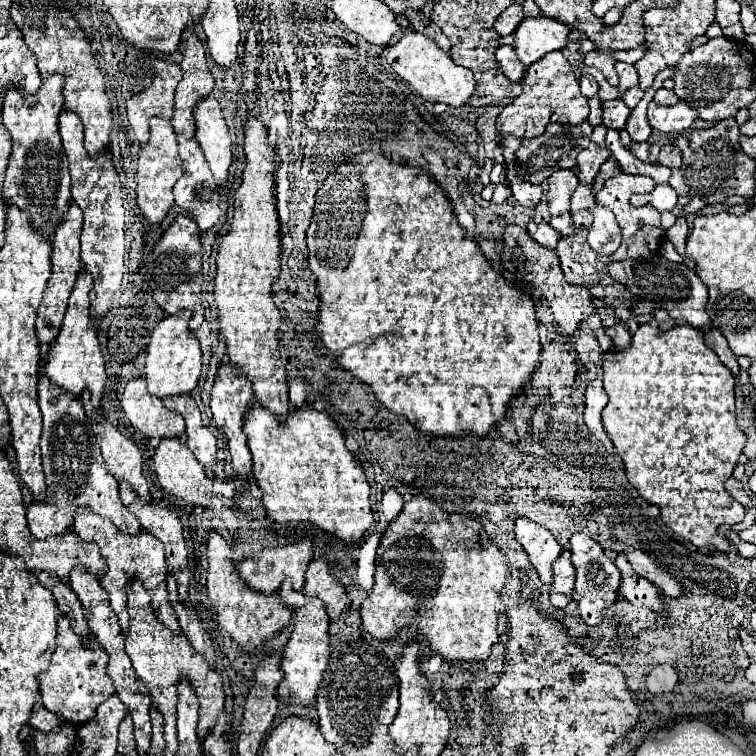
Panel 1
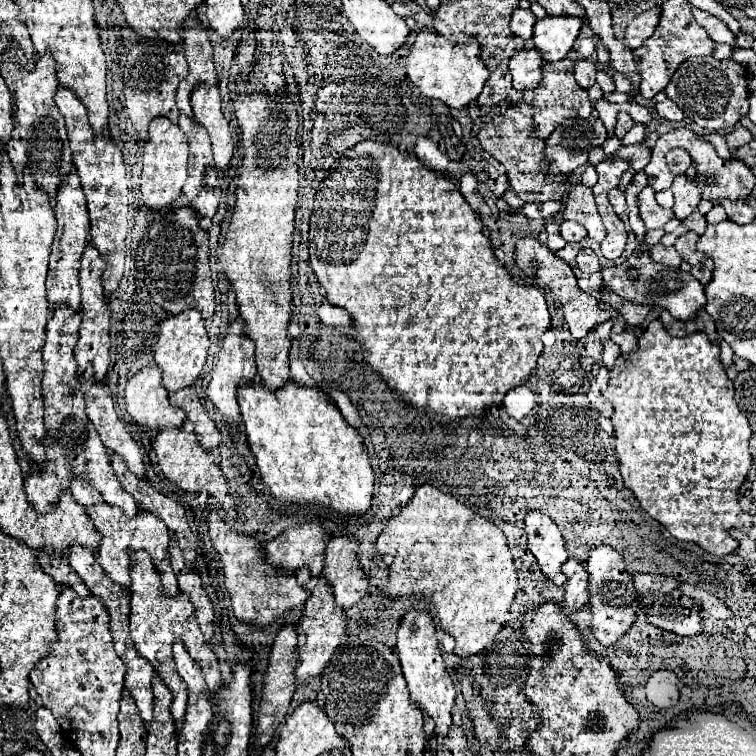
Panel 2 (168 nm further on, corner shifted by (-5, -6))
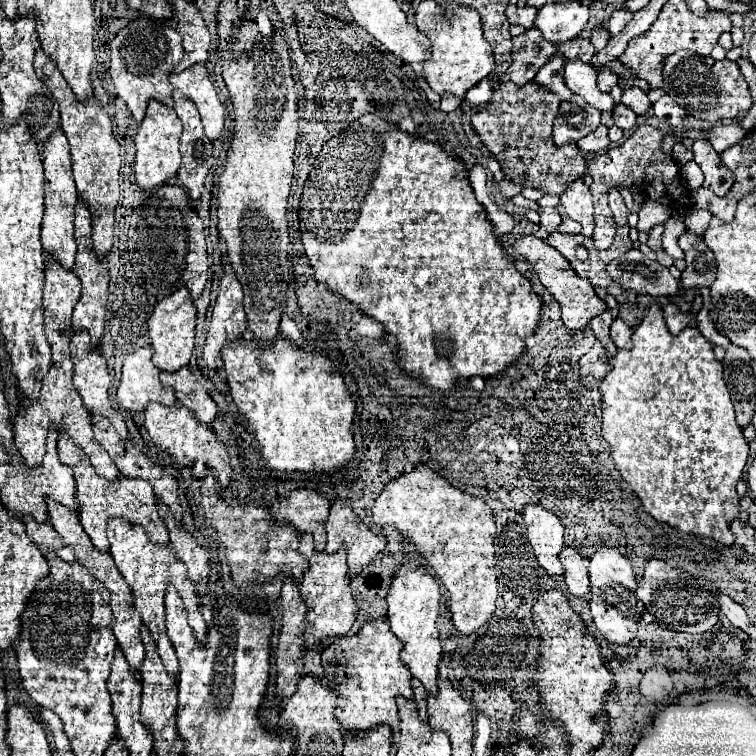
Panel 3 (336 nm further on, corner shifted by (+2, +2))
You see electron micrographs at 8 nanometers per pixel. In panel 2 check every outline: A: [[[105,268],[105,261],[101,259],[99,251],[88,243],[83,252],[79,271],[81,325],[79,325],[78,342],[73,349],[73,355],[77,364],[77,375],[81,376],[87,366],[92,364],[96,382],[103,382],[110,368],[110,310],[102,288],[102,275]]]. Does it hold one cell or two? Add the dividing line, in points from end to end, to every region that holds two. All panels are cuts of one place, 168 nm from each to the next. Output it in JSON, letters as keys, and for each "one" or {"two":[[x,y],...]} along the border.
{"A":"one"}

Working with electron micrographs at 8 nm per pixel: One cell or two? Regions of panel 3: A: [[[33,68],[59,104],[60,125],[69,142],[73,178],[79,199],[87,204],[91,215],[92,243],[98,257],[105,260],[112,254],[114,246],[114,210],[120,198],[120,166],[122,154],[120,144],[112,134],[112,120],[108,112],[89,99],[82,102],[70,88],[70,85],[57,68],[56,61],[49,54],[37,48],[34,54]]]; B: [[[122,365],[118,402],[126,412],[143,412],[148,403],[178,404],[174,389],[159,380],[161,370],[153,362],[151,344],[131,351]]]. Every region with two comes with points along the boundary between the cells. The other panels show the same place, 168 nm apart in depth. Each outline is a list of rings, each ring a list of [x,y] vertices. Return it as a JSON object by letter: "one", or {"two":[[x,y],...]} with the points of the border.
{"A":"one","B":"one"}

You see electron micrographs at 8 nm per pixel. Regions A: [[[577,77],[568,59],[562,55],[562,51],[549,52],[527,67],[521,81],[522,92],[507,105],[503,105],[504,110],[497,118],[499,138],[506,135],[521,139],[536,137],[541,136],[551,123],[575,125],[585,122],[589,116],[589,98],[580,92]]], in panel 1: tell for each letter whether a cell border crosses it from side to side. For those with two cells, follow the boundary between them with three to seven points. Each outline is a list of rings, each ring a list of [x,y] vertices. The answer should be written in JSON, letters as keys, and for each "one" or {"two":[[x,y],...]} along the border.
{"A":"one"}

